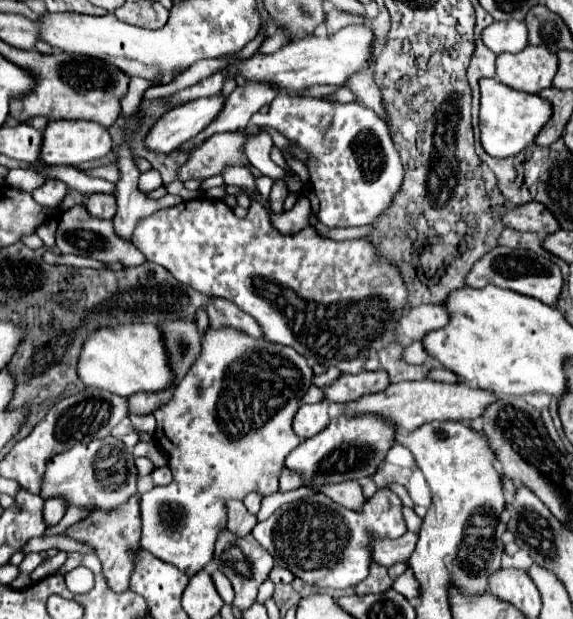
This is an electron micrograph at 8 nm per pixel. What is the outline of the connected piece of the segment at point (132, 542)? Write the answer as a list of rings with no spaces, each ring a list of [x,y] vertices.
[[[133,496],[123,508],[113,512],[91,512],[85,520],[69,526],[65,530],[65,536],[77,540],[79,544],[85,544],[91,548],[97,558],[103,564],[103,576],[113,592],[125,592],[129,588],[129,576],[133,570],[133,550],[139,548],[139,536],[141,536],[141,516],[139,516],[139,502],[137,496]]]

